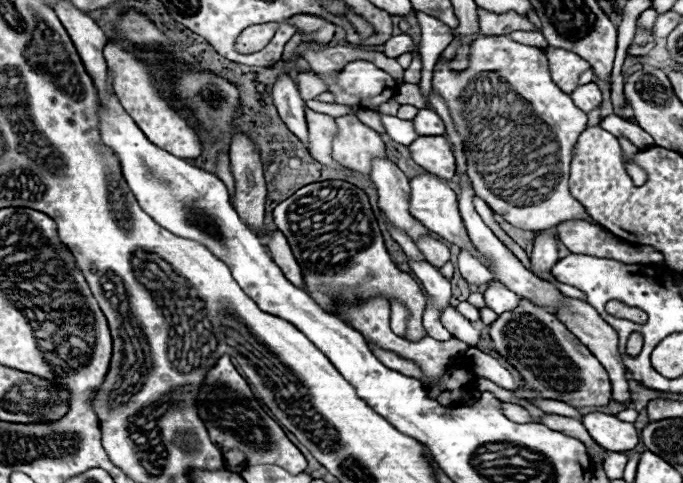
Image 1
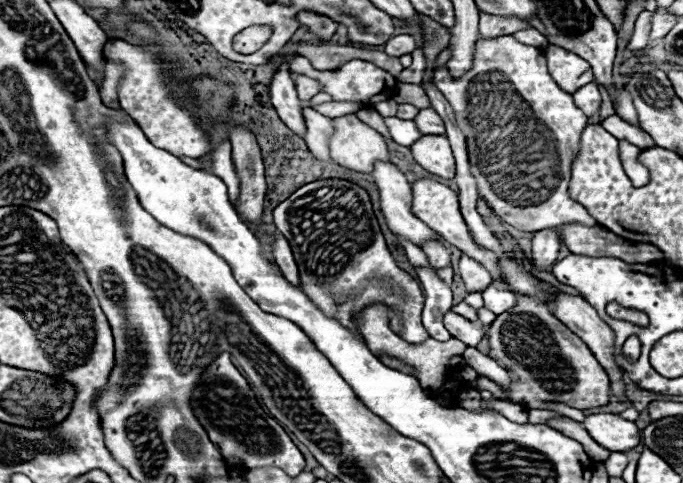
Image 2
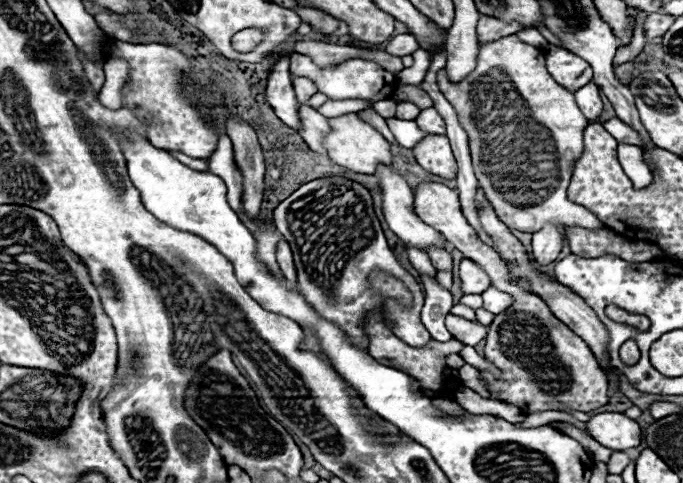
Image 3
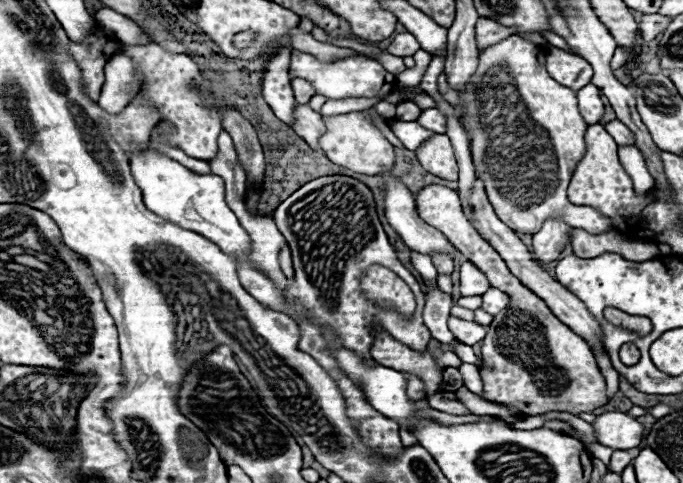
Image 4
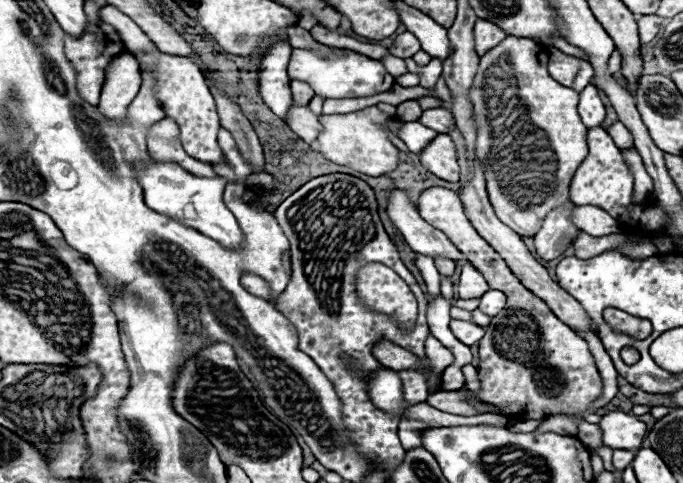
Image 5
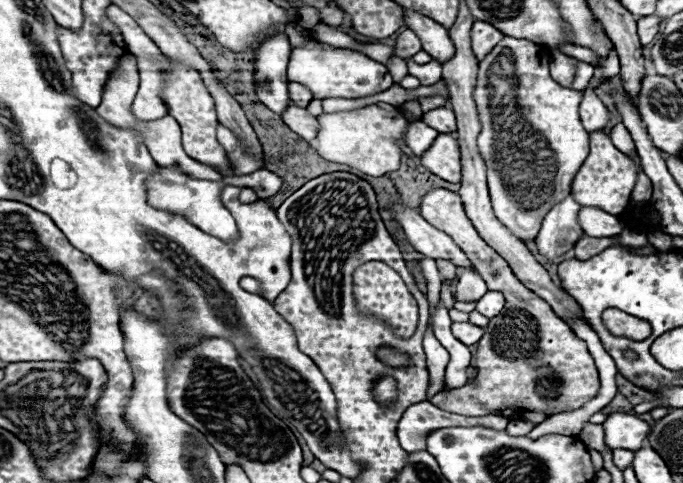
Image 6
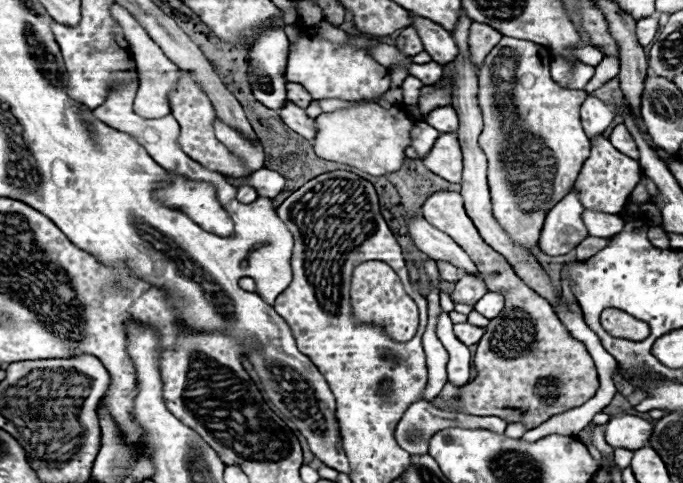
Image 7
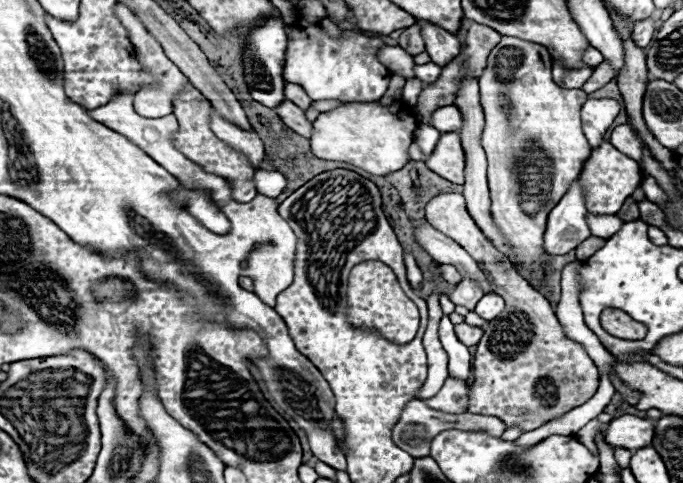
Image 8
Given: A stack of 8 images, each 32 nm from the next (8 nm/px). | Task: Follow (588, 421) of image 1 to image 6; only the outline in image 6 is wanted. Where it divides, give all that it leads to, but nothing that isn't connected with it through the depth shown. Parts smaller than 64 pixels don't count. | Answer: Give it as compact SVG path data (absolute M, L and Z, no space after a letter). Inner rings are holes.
M614 412L608 414L606 420L602 422L604 428L604 442L614 450L614 448L624 448L624 450L640 450L642 442L646 440L650 426L640 420L634 414L624 414L624 412Z

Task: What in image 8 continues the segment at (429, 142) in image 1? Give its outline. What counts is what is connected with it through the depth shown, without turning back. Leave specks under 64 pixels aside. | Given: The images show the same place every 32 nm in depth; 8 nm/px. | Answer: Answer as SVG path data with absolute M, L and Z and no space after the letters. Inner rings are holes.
M446 132L440 136L426 166L452 184L464 184L464 154L458 132Z

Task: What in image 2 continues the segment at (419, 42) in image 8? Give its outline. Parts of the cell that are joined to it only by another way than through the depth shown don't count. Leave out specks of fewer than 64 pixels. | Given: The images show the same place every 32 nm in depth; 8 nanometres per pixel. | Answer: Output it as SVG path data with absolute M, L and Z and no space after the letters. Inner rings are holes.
M398 34L398 36L392 36L388 42L386 42L386 54L388 56L402 56L402 54L410 54L412 50L416 50L416 42L412 36L408 34Z

